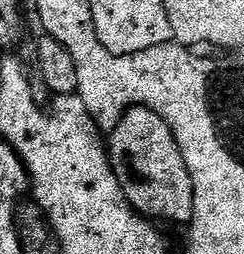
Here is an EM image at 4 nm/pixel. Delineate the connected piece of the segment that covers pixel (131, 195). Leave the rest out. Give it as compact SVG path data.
M134 106L126 111L116 128L109 131L108 153L124 196L130 201L132 209L138 211L143 218L157 220L159 223L182 224L192 220L192 176L188 172L188 164L184 164L184 156L176 144L173 132L157 112L146 106Z

